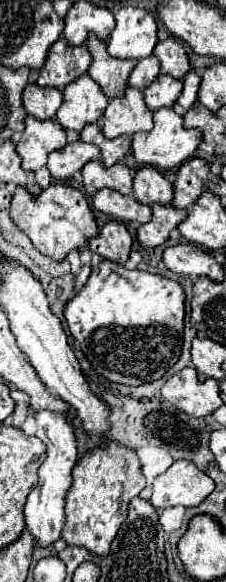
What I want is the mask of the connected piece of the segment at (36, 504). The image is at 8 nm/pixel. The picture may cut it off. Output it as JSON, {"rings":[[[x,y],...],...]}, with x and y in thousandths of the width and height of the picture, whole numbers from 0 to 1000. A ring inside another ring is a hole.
{"rings":[[[168,704],[150,718],[168,729],[159,749],[212,766],[212,780],[168,811],[168,818],[177,818],[168,838],[150,838],[124,849],[124,863],[106,869],[106,893],[115,893],[115,911],[150,924],[150,935],[177,942],[221,942],[221,938],[239,938],[239,931],[265,928],[274,911],[283,911],[283,897],[292,897],[283,852],[319,828],[319,821],[310,821],[319,801],[345,790],[345,756],[336,756],[327,729],[292,711],[265,711],[239,704]]]}

